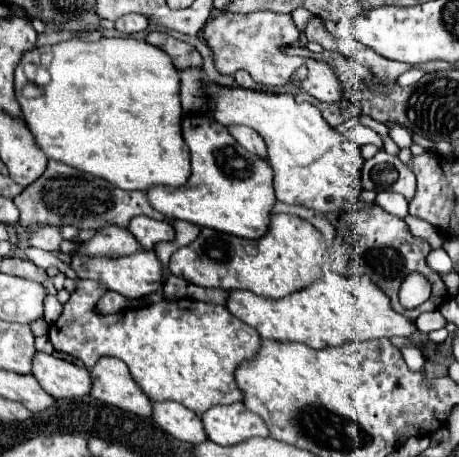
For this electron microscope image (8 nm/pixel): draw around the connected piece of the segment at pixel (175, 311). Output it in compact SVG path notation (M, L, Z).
M78 279L76 285L78 289L70 295L62 315L48 329L56 351L82 359L86 369L94 367L100 357L122 359L150 401L176 401L198 415L214 405L228 405L244 399L236 385L234 371L240 363L256 357L260 335L256 329L236 319L224 305L196 299L158 301L142 309L130 309L126 323L126 313L96 313L94 307L104 295L98 283Z

